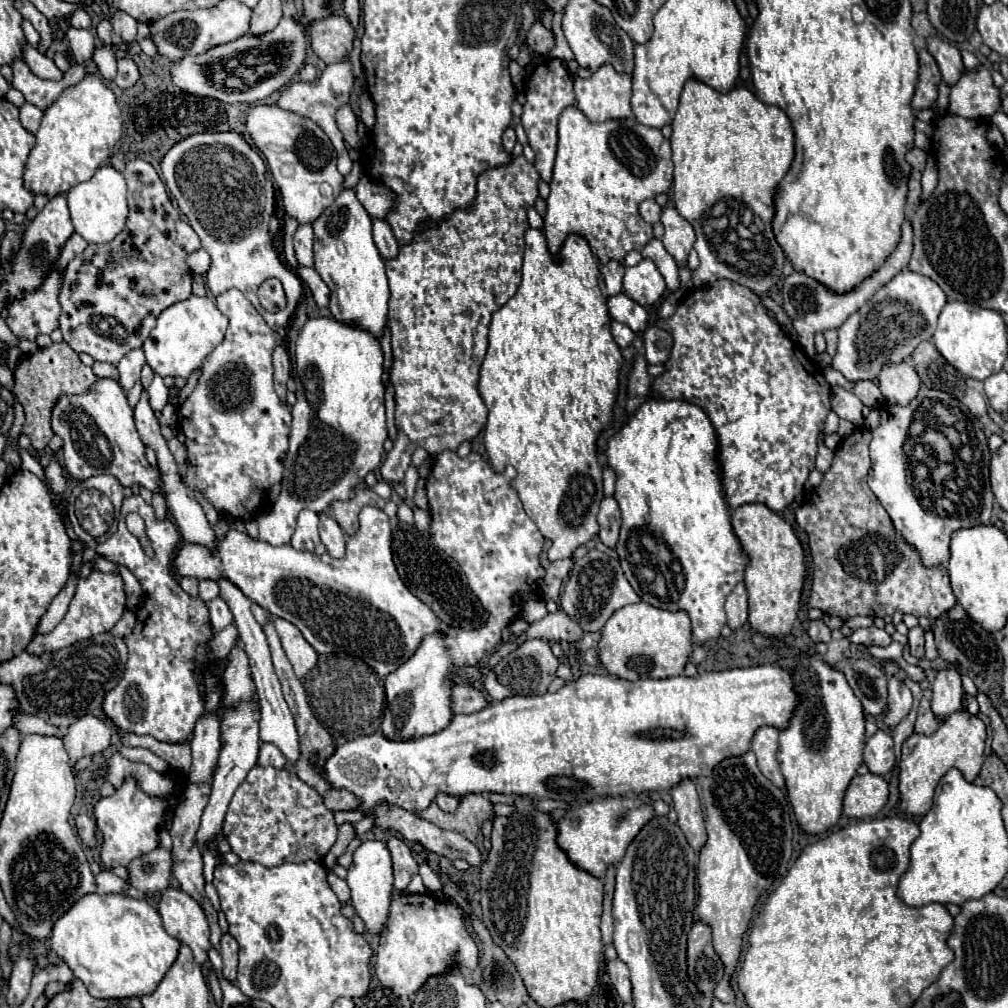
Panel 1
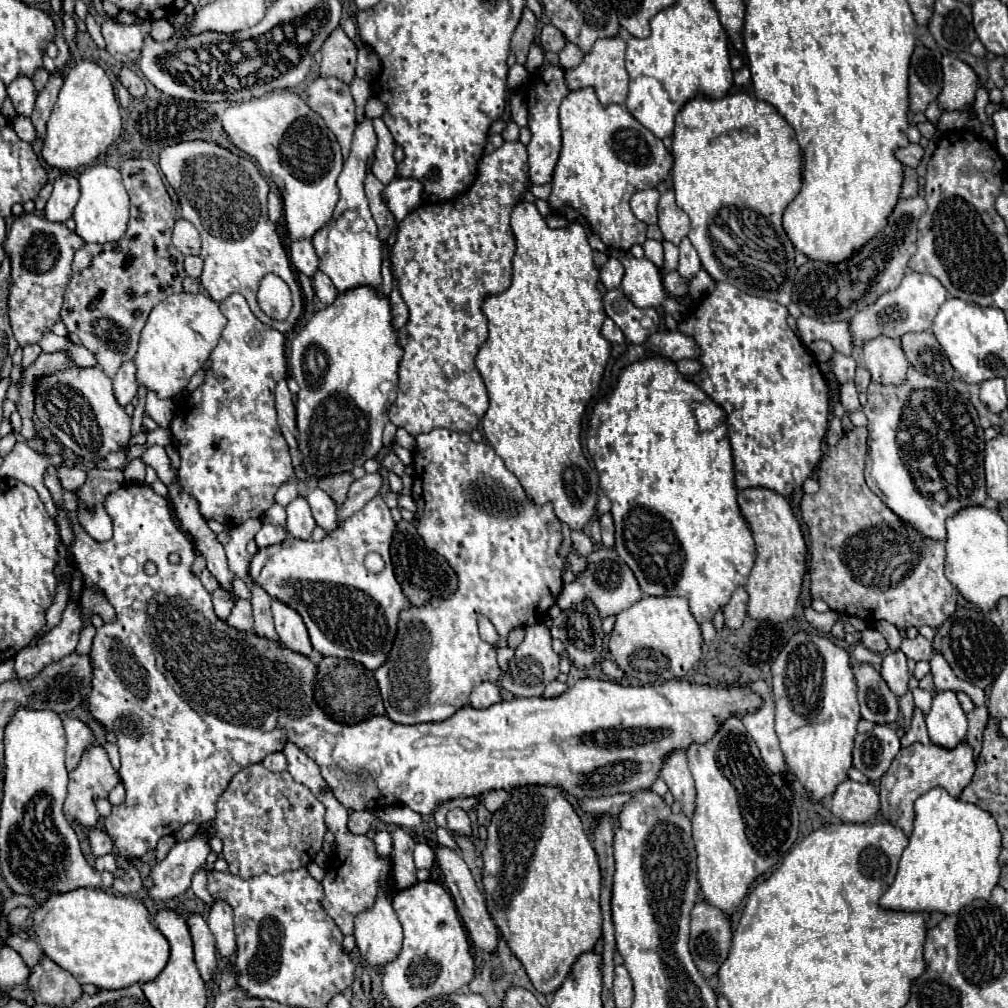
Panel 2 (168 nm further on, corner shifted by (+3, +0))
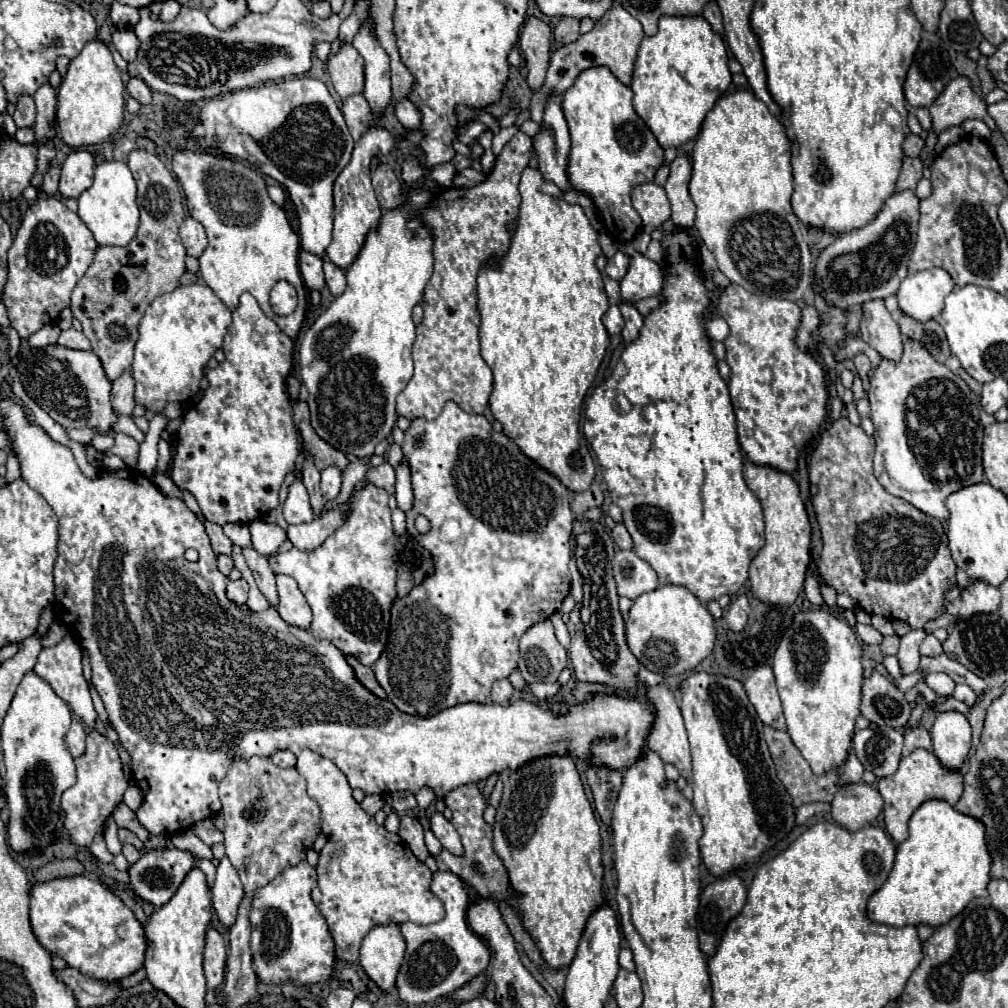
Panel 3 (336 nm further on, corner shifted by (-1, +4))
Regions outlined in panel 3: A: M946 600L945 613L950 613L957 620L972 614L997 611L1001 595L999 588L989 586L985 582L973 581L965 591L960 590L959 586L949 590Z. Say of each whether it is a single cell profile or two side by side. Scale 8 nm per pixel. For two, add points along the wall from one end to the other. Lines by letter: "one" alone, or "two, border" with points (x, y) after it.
A: one

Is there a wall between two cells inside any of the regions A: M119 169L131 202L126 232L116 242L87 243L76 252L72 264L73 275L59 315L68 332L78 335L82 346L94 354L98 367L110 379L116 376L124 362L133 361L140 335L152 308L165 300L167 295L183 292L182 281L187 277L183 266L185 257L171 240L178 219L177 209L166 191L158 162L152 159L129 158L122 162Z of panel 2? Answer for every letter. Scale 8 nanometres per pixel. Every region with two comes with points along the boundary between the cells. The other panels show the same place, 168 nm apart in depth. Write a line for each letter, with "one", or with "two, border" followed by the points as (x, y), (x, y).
A: one

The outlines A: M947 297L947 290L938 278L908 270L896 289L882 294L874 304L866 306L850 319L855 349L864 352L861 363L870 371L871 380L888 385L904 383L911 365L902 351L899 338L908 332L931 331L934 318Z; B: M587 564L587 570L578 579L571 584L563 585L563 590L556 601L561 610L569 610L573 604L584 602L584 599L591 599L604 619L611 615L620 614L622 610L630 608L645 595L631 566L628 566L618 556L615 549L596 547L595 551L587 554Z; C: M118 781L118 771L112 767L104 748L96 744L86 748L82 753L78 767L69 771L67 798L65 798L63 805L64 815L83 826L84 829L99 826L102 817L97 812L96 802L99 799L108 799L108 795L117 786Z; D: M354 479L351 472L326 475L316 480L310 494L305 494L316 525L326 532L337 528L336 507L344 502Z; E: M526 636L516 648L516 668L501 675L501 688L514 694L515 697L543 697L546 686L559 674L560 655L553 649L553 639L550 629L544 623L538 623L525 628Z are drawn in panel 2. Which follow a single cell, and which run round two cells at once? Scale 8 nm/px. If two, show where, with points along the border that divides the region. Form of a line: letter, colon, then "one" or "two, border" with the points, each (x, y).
A: two, border (898, 339), (886, 334), (877, 334), (870, 338), (859, 351)
B: one
C: one
D: two, border (314, 485), (323, 489), (336, 505)
E: one

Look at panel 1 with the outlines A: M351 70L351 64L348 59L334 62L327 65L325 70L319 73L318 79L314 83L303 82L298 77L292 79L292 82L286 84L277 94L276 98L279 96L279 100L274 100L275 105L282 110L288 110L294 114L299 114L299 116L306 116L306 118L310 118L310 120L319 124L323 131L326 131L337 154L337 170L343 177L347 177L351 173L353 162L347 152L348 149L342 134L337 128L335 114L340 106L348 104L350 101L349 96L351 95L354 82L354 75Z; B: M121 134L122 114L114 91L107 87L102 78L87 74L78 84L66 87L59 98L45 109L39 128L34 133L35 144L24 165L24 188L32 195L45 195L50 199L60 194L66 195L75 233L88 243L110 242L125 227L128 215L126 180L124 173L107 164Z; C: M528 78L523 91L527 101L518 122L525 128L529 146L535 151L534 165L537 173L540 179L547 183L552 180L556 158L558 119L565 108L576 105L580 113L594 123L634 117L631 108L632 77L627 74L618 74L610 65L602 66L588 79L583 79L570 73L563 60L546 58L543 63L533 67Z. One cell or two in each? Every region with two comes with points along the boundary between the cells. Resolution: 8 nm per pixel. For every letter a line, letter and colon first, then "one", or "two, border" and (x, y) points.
A: one
B: two, border (106, 164), (103, 163), (89, 179), (75, 184), (66, 194)
C: two, border (575, 76), (573, 79), (573, 92), (576, 104)

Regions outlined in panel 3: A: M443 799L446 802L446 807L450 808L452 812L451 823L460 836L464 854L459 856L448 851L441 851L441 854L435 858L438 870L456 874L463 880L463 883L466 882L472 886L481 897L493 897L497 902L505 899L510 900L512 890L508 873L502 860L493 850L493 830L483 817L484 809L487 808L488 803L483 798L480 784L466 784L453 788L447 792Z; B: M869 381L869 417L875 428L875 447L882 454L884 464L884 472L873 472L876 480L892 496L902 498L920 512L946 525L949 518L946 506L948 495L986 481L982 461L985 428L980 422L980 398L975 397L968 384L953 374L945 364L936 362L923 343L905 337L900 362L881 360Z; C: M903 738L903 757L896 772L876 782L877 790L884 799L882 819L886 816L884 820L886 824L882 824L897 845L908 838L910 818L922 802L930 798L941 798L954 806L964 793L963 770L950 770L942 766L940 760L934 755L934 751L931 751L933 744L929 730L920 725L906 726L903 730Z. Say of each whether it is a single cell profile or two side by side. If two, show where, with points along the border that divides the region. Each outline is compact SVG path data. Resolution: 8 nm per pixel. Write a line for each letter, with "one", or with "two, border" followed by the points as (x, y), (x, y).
A: one
B: one
C: two, border (930, 750), (920, 747), (913, 749), (903, 756)

